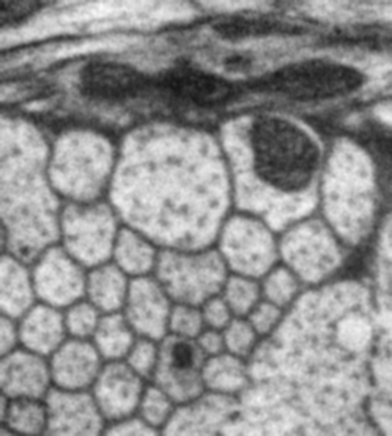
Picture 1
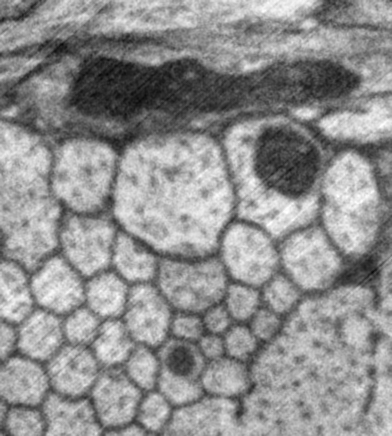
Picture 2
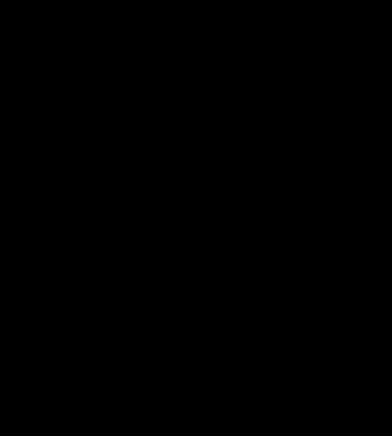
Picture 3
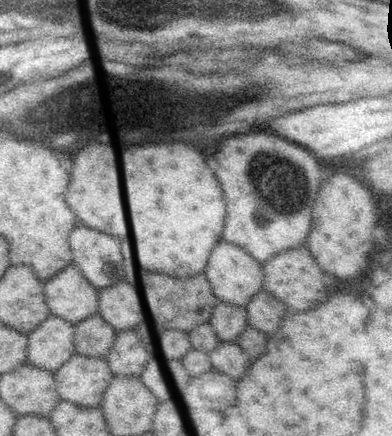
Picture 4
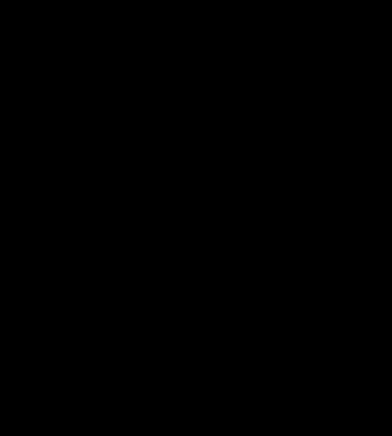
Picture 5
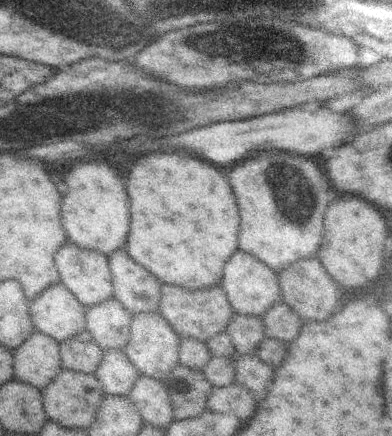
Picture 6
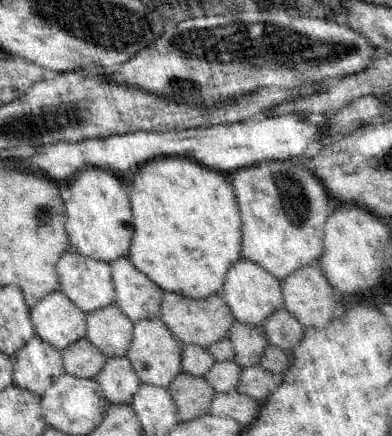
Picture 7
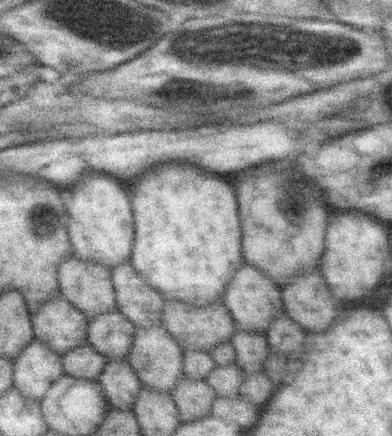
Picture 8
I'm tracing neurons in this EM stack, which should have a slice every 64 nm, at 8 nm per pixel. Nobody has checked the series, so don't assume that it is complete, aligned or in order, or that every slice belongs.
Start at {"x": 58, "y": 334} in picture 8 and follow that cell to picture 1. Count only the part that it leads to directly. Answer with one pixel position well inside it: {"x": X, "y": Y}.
{"x": 57, "y": 279}

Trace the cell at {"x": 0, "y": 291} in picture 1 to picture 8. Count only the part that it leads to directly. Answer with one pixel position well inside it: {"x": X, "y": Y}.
{"x": 7, "y": 329}

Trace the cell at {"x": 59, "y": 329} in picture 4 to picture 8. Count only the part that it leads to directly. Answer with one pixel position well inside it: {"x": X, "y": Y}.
{"x": 37, "y": 370}

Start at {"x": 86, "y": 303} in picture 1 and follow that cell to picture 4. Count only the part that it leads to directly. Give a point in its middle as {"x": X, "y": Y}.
{"x": 94, "y": 338}

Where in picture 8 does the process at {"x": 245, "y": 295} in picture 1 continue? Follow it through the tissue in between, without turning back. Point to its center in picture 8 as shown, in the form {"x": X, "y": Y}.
{"x": 252, "y": 349}

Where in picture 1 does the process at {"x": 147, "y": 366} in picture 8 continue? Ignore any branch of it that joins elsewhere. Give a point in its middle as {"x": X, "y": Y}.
{"x": 147, "y": 307}

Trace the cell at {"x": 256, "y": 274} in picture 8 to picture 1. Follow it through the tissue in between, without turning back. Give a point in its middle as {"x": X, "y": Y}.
{"x": 250, "y": 248}

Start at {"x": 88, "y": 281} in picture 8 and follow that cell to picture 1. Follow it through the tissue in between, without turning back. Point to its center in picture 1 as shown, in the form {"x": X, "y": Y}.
{"x": 89, "y": 231}

